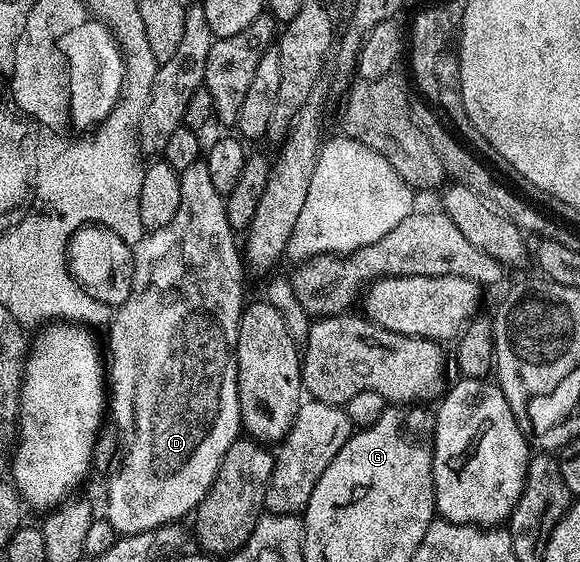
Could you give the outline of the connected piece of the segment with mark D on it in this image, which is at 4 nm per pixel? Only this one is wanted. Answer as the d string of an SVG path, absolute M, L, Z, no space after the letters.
M203 159L191 163L186 169L180 170L181 175L181 186L179 187L179 211L175 211L175 215L171 219L171 223L167 223L167 227L162 229L155 229L146 232L141 238L141 242L135 246L132 246L131 262L132 262L132 274L130 285L130 294L127 295L125 301L122 301L115 309L112 314L111 324L108 326L109 329L109 353L107 349L107 397L111 402L111 421L112 424L116 425L120 433L120 441L125 445L129 445L129 457L128 457L128 468L121 469L121 475L117 477L117 480L113 483L113 486L107 490L107 496L109 497L105 501L105 513L104 516L111 523L111 527L115 527L118 534L124 535L126 533L142 533L144 529L154 529L160 525L168 525L170 523L180 522L181 517L188 518L190 514L196 510L197 504L201 502L202 498L205 497L205 492L209 490L211 483L217 471L219 469L219 463L223 459L223 455L227 455L227 447L231 447L231 443L235 443L238 439L239 434L242 432L243 426L241 423L241 408L239 407L239 395L237 394L237 328L241 322L241 310L246 304L247 296L245 297L245 277L241 274L243 270L243 253L239 248L239 241L235 238L235 231L227 223L227 211L225 210L225 198L219 191L215 191L215 187L211 184L211 171L207 171L207 163Z

